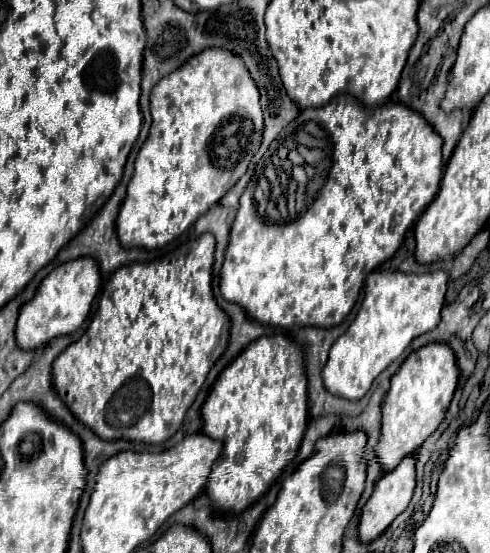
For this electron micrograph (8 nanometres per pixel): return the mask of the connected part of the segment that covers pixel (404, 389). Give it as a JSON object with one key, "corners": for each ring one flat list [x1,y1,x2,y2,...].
{"corners":[[433,342,411,352,401,368,391,376,391,386,381,408,381,438,375,446,377,460,385,472,393,470,405,456,413,454,425,438,437,430,453,398,457,380,459,368,455,354,443,342]]}

